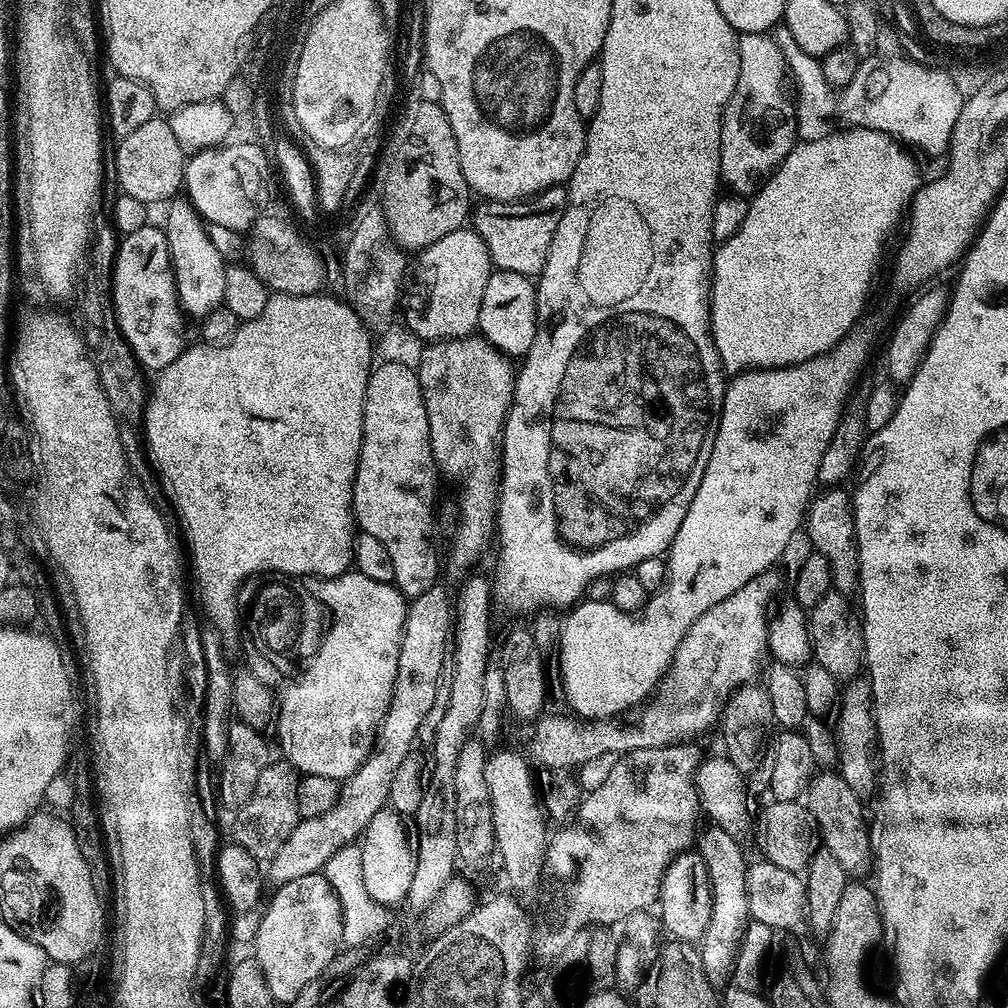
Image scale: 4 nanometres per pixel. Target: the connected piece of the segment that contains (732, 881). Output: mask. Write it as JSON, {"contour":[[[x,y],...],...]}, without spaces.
{"contour":[[[715,824],[709,827],[705,831],[703,829],[698,838],[698,854],[704,860],[708,871],[709,887],[712,889],[711,914],[708,916],[707,929],[700,941],[698,955],[707,980],[714,988],[720,990],[731,981],[733,962],[736,960],[741,940],[750,923],[746,894],[748,858],[745,858],[737,837]]]}

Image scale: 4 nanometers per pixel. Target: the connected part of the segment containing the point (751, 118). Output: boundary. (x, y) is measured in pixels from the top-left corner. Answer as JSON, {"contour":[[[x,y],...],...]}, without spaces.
{"contour":[[[746,32],[740,36],[738,42],[738,86],[734,86],[734,94],[730,98],[730,102],[724,108],[724,121],[720,124],[720,178],[725,185],[728,184],[733,193],[745,198],[751,197],[753,193],[759,189],[760,185],[771,176],[772,171],[786,158],[786,154],[790,154],[790,150],[795,148],[798,143],[796,134],[796,117],[794,115],[794,104],[784,93],[784,84],[786,88],[786,65],[784,63],[784,51],[780,48],[780,43],[776,41],[775,35],[768,32]]]}

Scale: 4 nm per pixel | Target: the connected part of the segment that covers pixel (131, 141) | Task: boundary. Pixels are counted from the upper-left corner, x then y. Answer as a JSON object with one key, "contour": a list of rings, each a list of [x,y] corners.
{"contour":[[[157,118],[138,126],[138,130],[119,137],[115,149],[115,183],[120,184],[119,191],[123,195],[155,206],[159,200],[171,201],[179,193],[176,191],[184,188],[186,154],[182,146],[178,146],[178,138],[174,138],[174,130],[170,130],[167,119]]]}

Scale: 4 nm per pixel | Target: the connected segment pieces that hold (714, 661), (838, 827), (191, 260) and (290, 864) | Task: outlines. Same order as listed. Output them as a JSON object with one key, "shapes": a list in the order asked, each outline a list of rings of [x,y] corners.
{"shapes":[[[[769,570],[756,576],[742,590],[734,590],[730,598],[722,598],[722,602],[710,606],[706,614],[698,617],[686,632],[686,638],[682,638],[659,691],[639,709],[636,728],[619,728],[612,720],[583,722],[572,714],[541,714],[531,725],[531,759],[552,772],[564,772],[607,752],[623,754],[636,748],[664,748],[667,744],[691,741],[691,736],[700,736],[707,728],[715,729],[725,700],[737,688],[753,683],[760,663],[761,668],[765,663],[770,623],[768,603],[780,584],[774,573]]],[[[824,770],[813,777],[806,793],[806,807],[816,824],[825,851],[830,852],[841,863],[849,875],[862,874],[871,869],[871,833],[865,816],[863,799],[839,773]]],[[[173,199],[167,208],[168,224],[165,223],[163,229],[172,255],[172,269],[180,307],[189,317],[203,318],[223,305],[226,290],[226,258],[214,250],[214,245],[204,229],[205,221],[187,199]]],[[[437,582],[433,588],[426,590],[426,594],[418,594],[417,596],[411,597],[408,605],[408,613],[406,614],[406,622],[404,623],[404,637],[402,638],[402,646],[400,647],[400,653],[398,654],[398,674],[396,675],[396,681],[394,682],[394,694],[392,695],[392,701],[388,708],[383,709],[382,721],[380,724],[380,733],[376,736],[376,746],[372,755],[368,756],[366,762],[358,769],[358,771],[349,776],[347,780],[343,781],[341,796],[337,800],[335,807],[331,808],[326,814],[322,816],[310,816],[302,818],[298,822],[298,826],[294,826],[294,834],[290,834],[290,838],[286,838],[285,844],[282,845],[282,850],[278,850],[278,854],[272,857],[270,863],[266,868],[266,876],[269,881],[273,880],[273,885],[279,886],[286,882],[294,882],[294,878],[306,878],[306,874],[314,874],[320,872],[324,867],[324,861],[329,860],[339,848],[347,848],[349,844],[359,841],[363,837],[364,831],[370,826],[370,818],[374,818],[374,814],[378,814],[378,810],[382,810],[389,803],[388,795],[390,794],[390,786],[394,786],[394,774],[398,774],[398,766],[402,766],[402,762],[406,762],[406,758],[413,755],[414,749],[412,748],[416,744],[416,735],[421,735],[424,719],[426,714],[434,706],[434,698],[438,694],[438,682],[441,680],[440,675],[442,674],[442,662],[445,656],[449,655],[450,652],[450,633],[454,628],[454,608],[450,603],[450,592],[443,588],[443,583]]]]}

